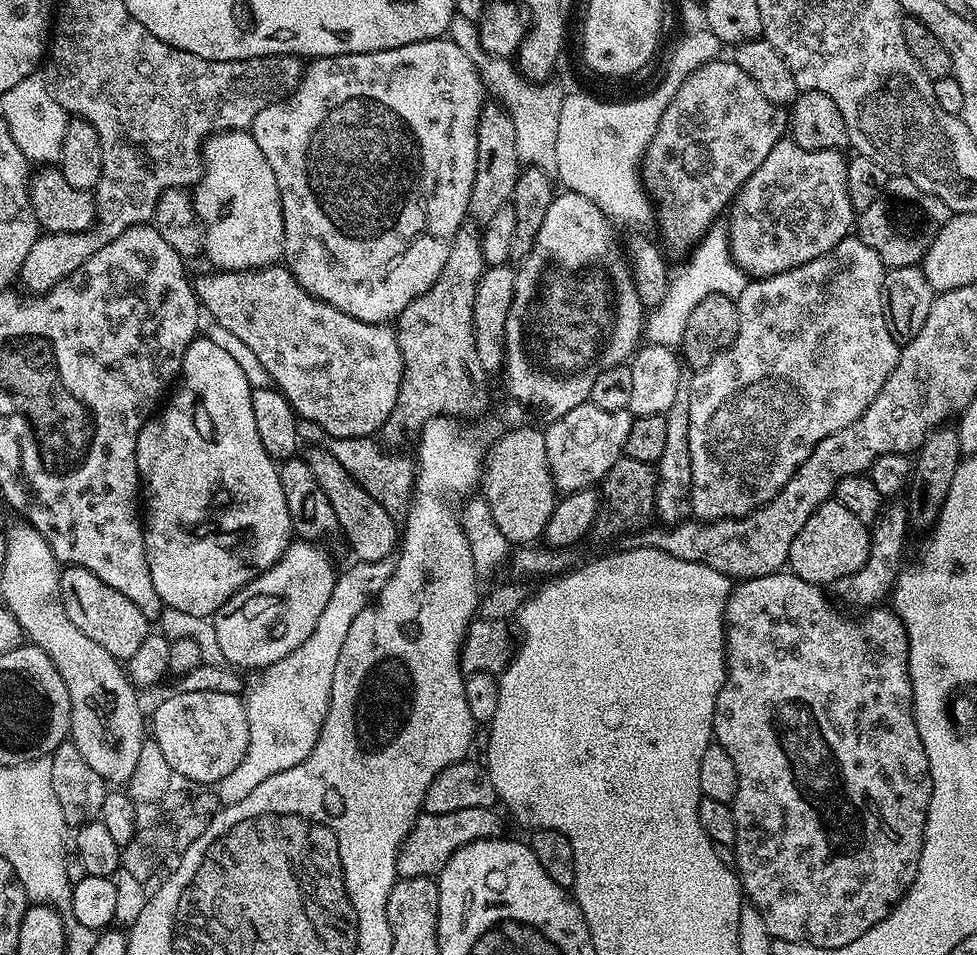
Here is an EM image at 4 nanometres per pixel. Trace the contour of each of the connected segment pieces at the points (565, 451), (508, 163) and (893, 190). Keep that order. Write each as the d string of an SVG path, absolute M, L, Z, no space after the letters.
M591 402L582 406L574 406L574 410L555 417L549 423L552 425L543 429L543 434L546 438L546 458L550 462L550 474L557 489L561 493L567 494L599 485L608 475L610 466L614 466L614 462L618 462L620 457L624 455L624 447L630 438L633 419L632 413L627 408L611 412L610 410L602 410Z
M499 102L485 103L478 118L478 162L474 162L474 186L470 190L468 216L483 226L494 218L494 213L510 203L514 194L514 182L518 182L521 162L518 158L514 122Z
M889 175L878 202L866 206L866 210L859 213L858 239L866 242L866 246L870 246L870 250L874 250L878 258L882 258L885 269L919 265L938 230L946 226L949 215L942 198L922 190L922 186L914 186L910 178Z

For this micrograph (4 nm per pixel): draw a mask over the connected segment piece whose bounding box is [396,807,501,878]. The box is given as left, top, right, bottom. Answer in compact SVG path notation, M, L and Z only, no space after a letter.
M491 807L454 810L454 814L438 814L437 816L421 814L400 848L400 857L396 860L397 873L403 878L439 877L440 872L446 866L446 862L450 862L450 858L458 850L462 850L462 846L479 840L494 840L501 835L500 816L496 811L495 807Z

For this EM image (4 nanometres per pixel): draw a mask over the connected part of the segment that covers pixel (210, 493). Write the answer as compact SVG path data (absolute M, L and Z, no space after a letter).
M197 338L186 350L182 358L182 366L178 377L180 389L171 393L170 399L142 426L138 433L136 443L136 465L140 475L142 489L142 527L144 530L144 553L146 562L150 566L150 578L154 582L154 590L158 590L158 598L169 609L181 612L184 616L211 617L233 596L239 588L250 583L260 573L268 568L273 568L280 560L280 556L288 549L294 533L290 514L286 510L286 494L282 494L280 469L277 461L262 450L262 442L258 438L258 430L254 427L254 406L250 406L252 387L246 380L238 363L234 362L225 350L207 338Z

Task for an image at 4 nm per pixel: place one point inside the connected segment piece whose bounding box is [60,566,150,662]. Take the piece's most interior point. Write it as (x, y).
(106, 617)

